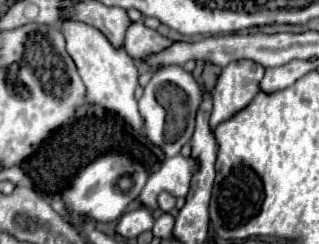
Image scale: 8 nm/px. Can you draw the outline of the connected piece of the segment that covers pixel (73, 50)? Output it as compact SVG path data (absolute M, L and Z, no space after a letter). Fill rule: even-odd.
M67 19L61 23L59 29L67 41L67 53L69 57L73 57L73 63L77 65L79 77L85 85L85 91L87 91L85 99L89 103L101 105L107 111L119 115L133 129L141 129L143 119L137 111L137 99L133 97L137 87L137 77L139 77L135 61L125 53L125 49L115 49L99 29L93 29L91 25L85 25L83 21Z

